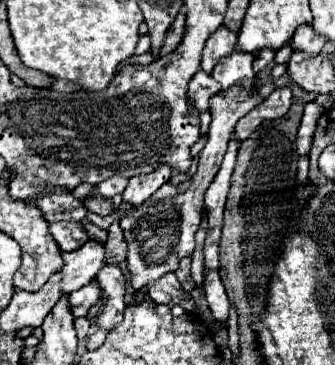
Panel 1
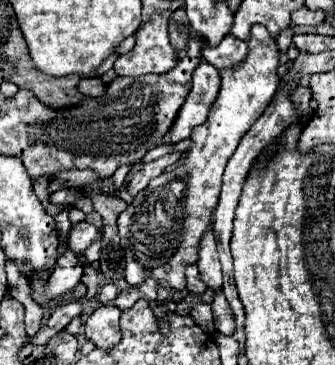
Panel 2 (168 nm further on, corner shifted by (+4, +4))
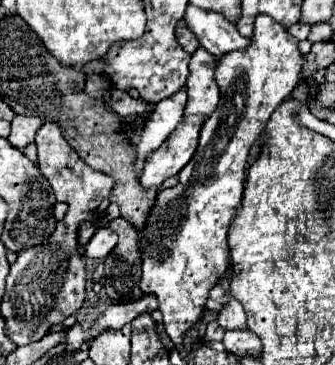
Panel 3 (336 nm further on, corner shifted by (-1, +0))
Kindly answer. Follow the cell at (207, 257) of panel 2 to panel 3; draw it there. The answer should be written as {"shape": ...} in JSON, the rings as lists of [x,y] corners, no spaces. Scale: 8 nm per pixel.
{"shape":[[[223,276],[219,280],[219,286],[225,290],[225,296],[227,296],[227,304],[221,308],[221,312],[217,314],[217,322],[221,324],[221,328],[229,328],[229,330],[241,330],[245,328],[245,312],[241,308],[241,302],[235,300],[235,296],[229,292],[229,278]]]}

